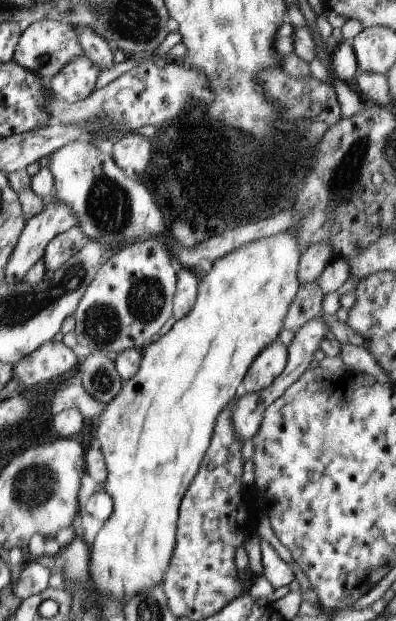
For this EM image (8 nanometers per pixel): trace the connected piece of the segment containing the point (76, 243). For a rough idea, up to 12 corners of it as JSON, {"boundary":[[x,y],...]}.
{"boundary":[[79,225],[48,242],[45,270],[56,271],[89,241]]}

